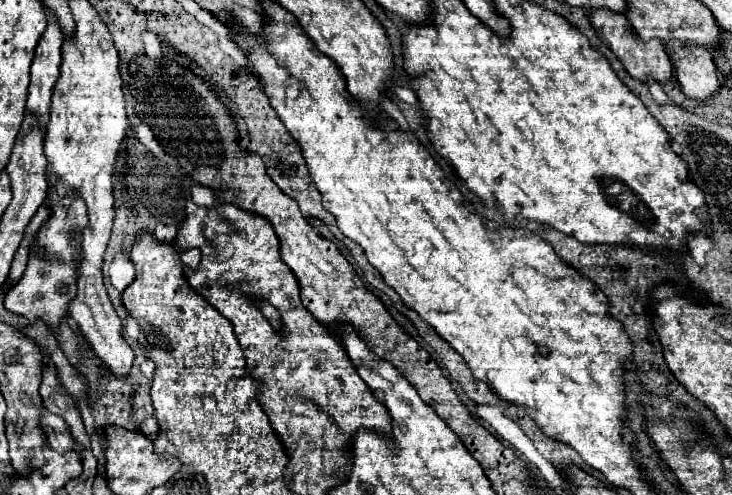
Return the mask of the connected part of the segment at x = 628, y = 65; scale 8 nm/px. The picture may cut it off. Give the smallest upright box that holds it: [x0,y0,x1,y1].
[591,10,673,84]

